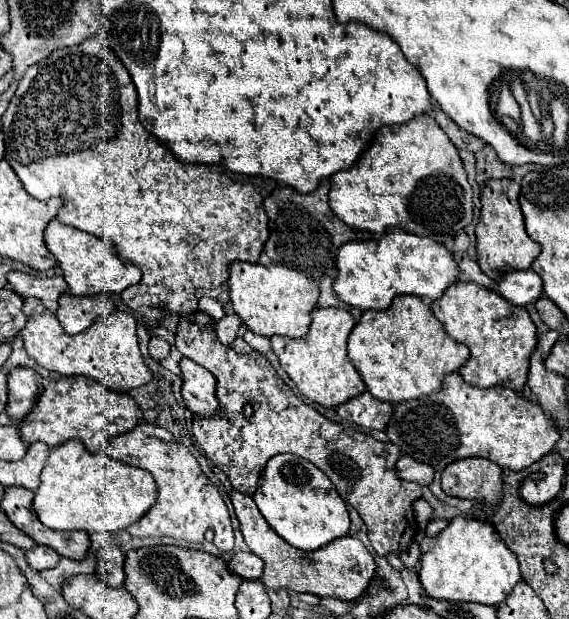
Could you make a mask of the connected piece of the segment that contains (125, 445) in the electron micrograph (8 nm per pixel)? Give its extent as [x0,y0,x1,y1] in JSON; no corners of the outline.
[106,423,234,545]

